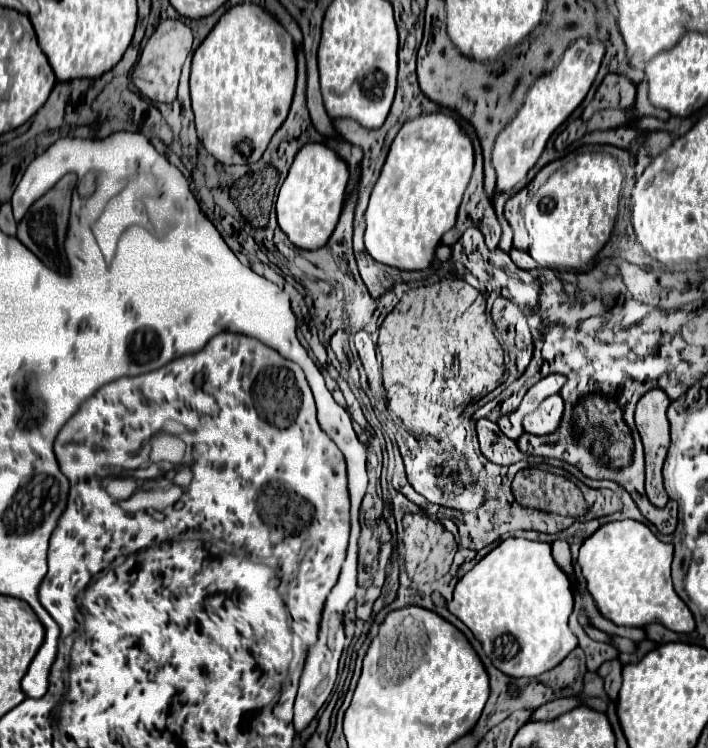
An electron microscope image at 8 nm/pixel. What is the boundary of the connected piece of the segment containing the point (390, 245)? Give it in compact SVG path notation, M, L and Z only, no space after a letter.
M431 112L407 120L391 144L365 212L367 252L401 270L427 268L441 236L455 224L473 164L473 144L449 114Z

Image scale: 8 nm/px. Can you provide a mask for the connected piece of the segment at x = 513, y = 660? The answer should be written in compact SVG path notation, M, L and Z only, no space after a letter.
M507 538L457 582L449 610L469 626L473 636L483 644L485 654L501 672L515 678L535 678L555 668L577 646L577 638L567 626L573 612L573 602L571 584L557 568L551 556L551 544L531 542L525 538Z

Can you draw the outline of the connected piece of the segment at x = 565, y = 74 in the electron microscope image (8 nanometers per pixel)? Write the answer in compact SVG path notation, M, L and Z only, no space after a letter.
M575 40L559 60L559 64L549 72L543 74L527 92L525 104L517 112L517 116L505 126L505 130L497 136L493 148L493 168L497 172L497 190L509 192L517 190L527 184L529 170L537 164L543 148L553 132L564 124L576 108L587 96L601 60L605 56L605 44L599 40Z

